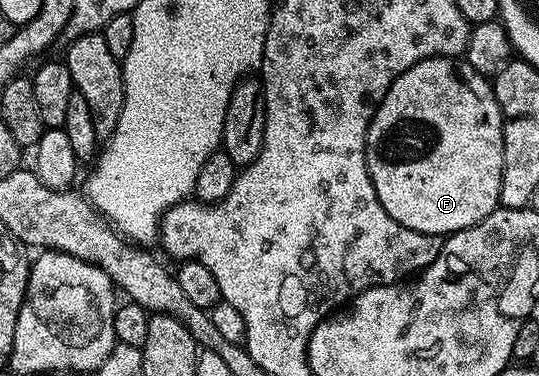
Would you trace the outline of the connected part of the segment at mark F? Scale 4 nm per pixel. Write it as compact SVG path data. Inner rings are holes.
M430 56L405 70L389 86L367 131L367 169L385 214L421 234L448 237L500 207L503 173L503 112L488 77L477 74L466 59Z

